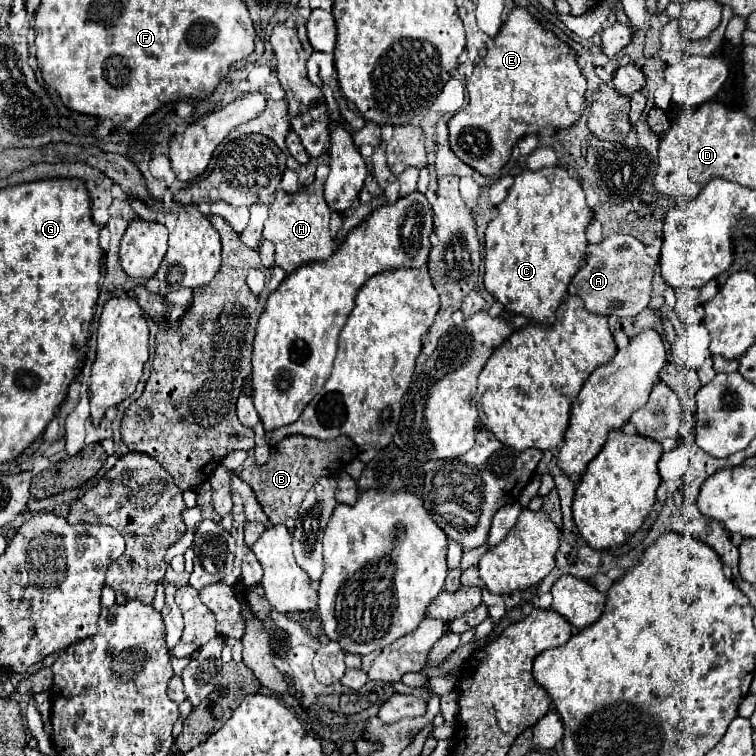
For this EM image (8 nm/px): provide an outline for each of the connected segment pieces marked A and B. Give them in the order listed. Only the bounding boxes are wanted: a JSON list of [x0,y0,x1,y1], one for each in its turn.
[[572,234,656,318],[240,436,358,530]]

